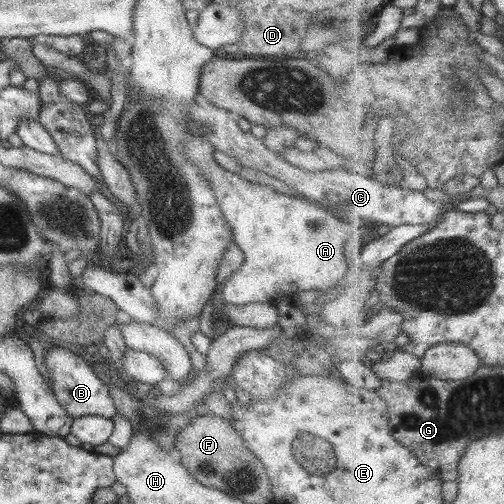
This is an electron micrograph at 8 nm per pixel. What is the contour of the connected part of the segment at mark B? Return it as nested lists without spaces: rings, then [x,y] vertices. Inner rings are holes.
[[[51,348],[43,358],[45,372],[54,399],[62,406],[71,418],[80,416],[102,416],[111,418],[116,413],[112,398],[109,396],[108,388],[101,382],[93,372],[92,366],[79,356],[73,354],[66,348]]]

